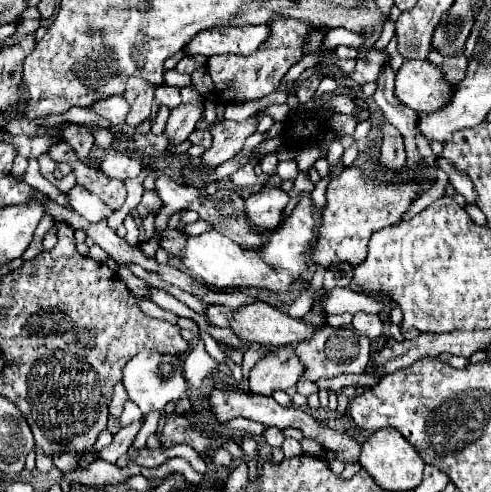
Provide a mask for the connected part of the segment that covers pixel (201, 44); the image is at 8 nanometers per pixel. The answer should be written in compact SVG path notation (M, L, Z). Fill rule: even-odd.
M267 24L251 26L229 26L229 28L213 28L207 32L199 32L193 40L189 40L181 50L185 56L217 56L217 54L243 54L249 56L263 44L267 38Z

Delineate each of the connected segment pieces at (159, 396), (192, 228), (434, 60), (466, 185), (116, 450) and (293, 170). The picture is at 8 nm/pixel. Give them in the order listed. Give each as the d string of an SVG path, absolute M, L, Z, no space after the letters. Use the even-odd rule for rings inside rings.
M143 350L135 358L131 358L123 368L121 382L129 394L129 400L135 402L143 414L151 410L163 412L167 402L179 402L179 398L187 392L187 382L183 378L181 360L171 354L159 354L155 350Z
M197 220L197 222L193 222L193 224L187 224L185 228L183 228L183 232L187 232L189 236L199 236L199 234L203 234L203 232L209 232L209 230L213 230L207 222L203 222L203 220Z
M431 52L427 56L427 60L441 70L443 80L449 82L449 84L459 82L463 78L463 74L467 72L467 60L465 60L465 54L463 52L459 52L459 56L453 56L451 60L443 60L443 58L437 56L437 52Z
M437 158L437 166L449 176L449 182L453 184L453 188L455 188L461 196L465 196L467 202L473 202L475 188L473 188L473 184L471 184L471 178L469 178L465 172L453 168L445 158Z
M143 418L137 420L137 422L133 422L133 424L129 424L129 426L125 426L125 428L121 428L121 430L115 434L113 442L99 452L99 456L101 456L103 460L115 464L117 458L123 456L123 454L129 450L131 442L135 440L135 436L137 436L137 432L141 430L141 426L143 426Z
M289 160L289 162L281 162L277 166L277 174L281 176L281 180L287 180L287 178L295 178L297 176L297 164L295 160Z

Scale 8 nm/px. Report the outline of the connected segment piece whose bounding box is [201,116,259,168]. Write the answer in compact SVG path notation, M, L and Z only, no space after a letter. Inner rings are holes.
M249 116L243 122L223 120L217 126L209 126L213 134L213 146L203 154L201 158L203 164L207 168L215 168L237 156L243 150L245 140L257 130L257 124L259 124L259 116Z

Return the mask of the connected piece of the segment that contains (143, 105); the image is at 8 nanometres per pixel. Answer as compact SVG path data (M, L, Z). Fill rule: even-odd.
M127 80L125 98L131 104L131 112L127 116L127 124L139 124L151 116L153 106L153 88L149 84L143 84L143 80Z

